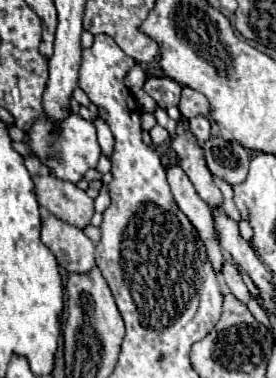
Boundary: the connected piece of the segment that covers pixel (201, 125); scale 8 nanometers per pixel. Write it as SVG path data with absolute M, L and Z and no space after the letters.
M196 116L190 120L190 132L194 134L194 138L204 144L206 140L210 140L210 122L206 116Z

